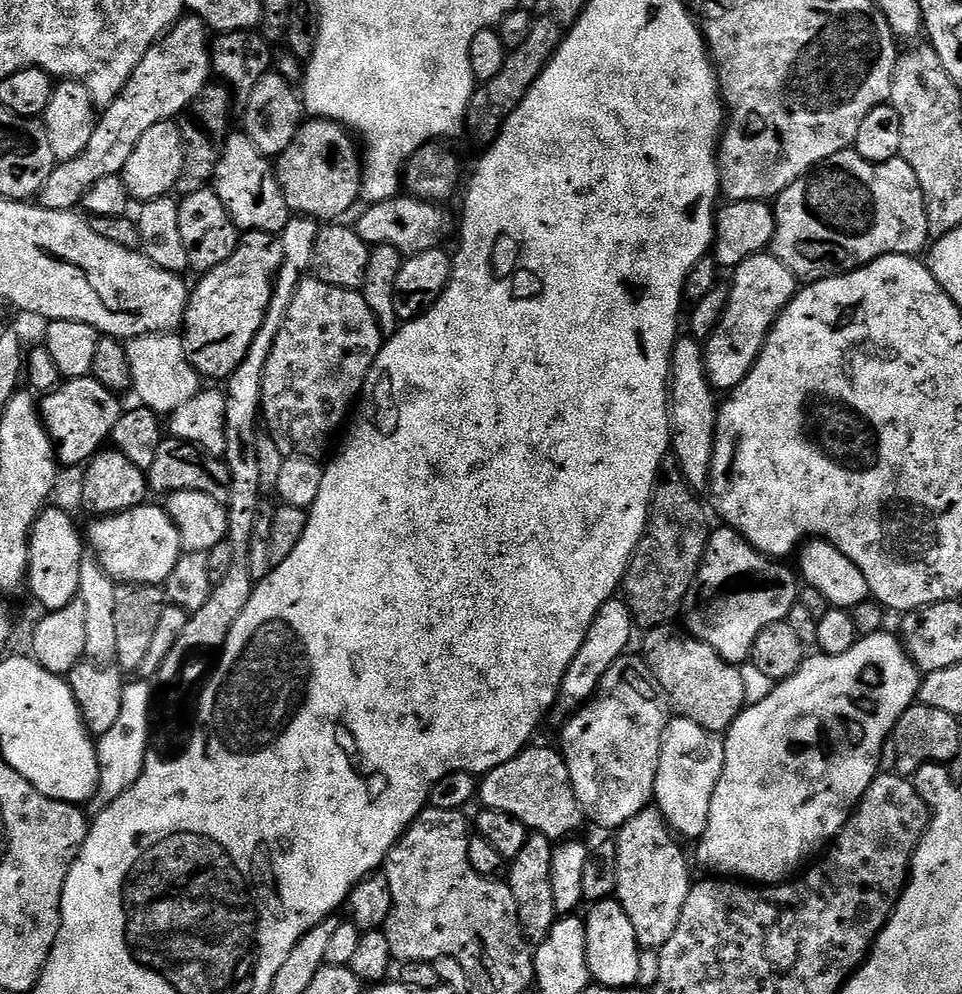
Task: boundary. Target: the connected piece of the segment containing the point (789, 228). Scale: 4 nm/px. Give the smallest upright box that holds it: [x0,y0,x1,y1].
[771,150,930,282]

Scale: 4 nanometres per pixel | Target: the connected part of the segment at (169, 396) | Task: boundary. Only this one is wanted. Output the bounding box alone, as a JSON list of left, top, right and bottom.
[127,332,202,414]

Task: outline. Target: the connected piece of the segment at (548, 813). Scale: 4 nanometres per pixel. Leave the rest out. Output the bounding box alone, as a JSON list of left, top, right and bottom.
[478,746,586,842]

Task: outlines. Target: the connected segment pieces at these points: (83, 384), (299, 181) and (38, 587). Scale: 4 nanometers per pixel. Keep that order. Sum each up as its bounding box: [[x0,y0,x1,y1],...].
[[39,376,122,467],[274,118,364,222],[26,506,86,613]]

